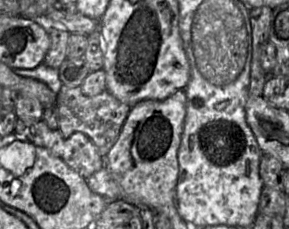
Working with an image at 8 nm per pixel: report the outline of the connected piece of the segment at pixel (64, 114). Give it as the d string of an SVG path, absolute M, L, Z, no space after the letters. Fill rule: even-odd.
M62 85L57 93L55 107L58 114L58 130L64 138L73 133L85 134L105 157L118 139L121 129L127 119L131 107L119 101L107 90L96 96L85 95L80 86L67 87Z

